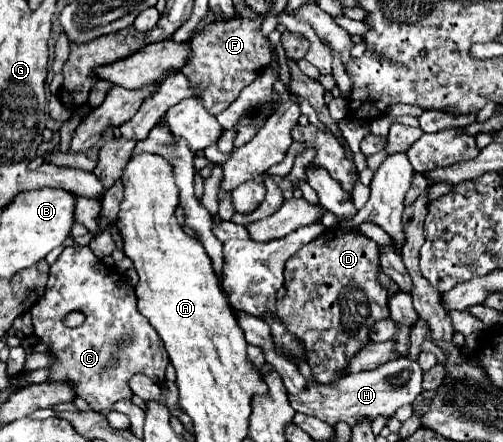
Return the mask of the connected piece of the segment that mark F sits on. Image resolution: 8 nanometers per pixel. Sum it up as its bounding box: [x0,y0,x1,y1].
[181,17,273,115]

